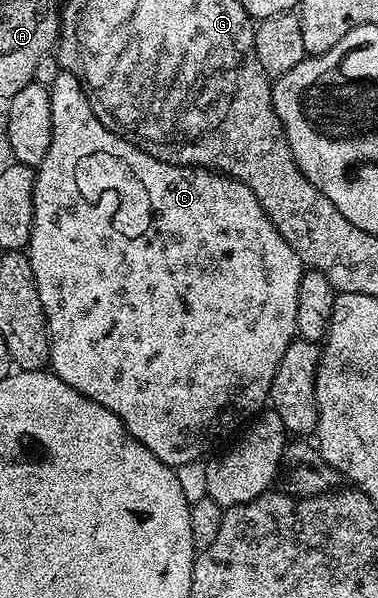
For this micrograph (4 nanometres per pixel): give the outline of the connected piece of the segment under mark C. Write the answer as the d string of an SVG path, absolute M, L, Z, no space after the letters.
M60 70L58 77L54 77L48 92L50 93L52 136L50 137L50 149L46 152L46 157L42 157L40 166L35 168L34 217L32 218L32 232L30 233L30 241L26 248L26 254L30 261L30 269L34 269L34 281L38 285L38 297L42 297L42 309L46 313L50 370L53 375L58 376L62 381L66 381L66 385L70 385L70 389L78 389L78 393L90 397L90 401L98 401L98 405L110 409L110 413L117 415L122 421L122 425L126 425L128 433L133 435L138 441L142 441L142 445L146 445L146 449L150 449L150 453L154 453L154 457L158 457L158 461L162 461L167 467L174 469L178 465L186 465L186 461L204 459L209 454L207 451L227 431L234 430L239 423L241 425L247 424L269 402L274 373L278 369L278 361L282 361L282 353L286 353L286 349L292 344L292 340L297 338L298 285L304 279L306 268L301 263L298 253L294 253L294 249L290 249L290 245L284 240L282 233L278 233L278 229L272 224L270 217L262 209L262 205L258 205L258 197L254 197L254 193L241 179L232 179L229 175L222 175L215 169L207 167L183 167L180 163L167 163L158 157L154 157L149 151L144 150L143 147L133 142L131 138L117 133L109 124L103 123L97 117L82 84L79 83L78 77L74 77L74 73Z

